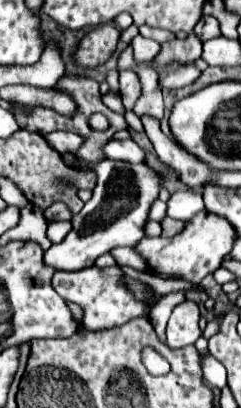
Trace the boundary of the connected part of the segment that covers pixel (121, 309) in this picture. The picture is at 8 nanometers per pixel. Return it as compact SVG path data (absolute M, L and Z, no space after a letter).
M90 266L78 272L62 272L58 270L52 278L54 290L68 302L78 304L84 310L84 326L90 330L104 330L104 328L114 328L138 318L146 316L148 308L140 300L134 298L132 290L128 290L124 282L124 272L120 266L112 268L98 268Z

